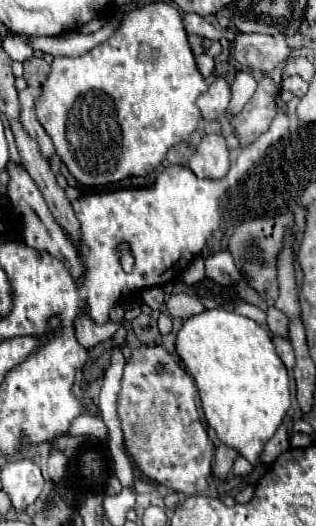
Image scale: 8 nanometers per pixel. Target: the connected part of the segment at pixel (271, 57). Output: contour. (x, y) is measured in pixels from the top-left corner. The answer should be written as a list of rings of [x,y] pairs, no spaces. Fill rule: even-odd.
[[[236,33],[234,35],[234,57],[242,67],[260,73],[272,73],[278,65],[284,63],[288,57],[290,47],[284,43],[282,35],[248,35]]]

